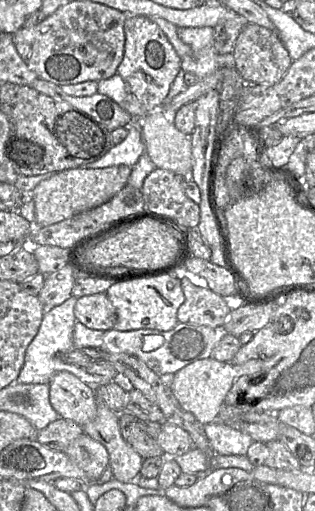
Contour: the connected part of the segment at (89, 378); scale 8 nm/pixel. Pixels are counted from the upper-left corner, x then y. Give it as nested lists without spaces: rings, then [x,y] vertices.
[[[70,296],[62,304],[50,310],[45,310],[39,330],[25,352],[24,365],[16,379],[16,383],[49,384],[52,376],[59,371],[70,372],[82,382],[92,387],[115,382],[113,378],[92,375],[85,368],[62,361],[62,355],[75,348],[73,343],[74,326],[76,323],[74,307],[77,300],[78,298]]]

